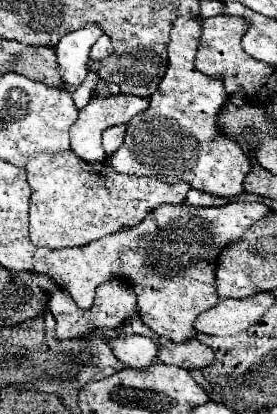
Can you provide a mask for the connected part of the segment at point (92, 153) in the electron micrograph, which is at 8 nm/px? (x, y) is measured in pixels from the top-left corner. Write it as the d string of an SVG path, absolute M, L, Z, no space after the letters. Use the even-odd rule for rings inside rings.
M124 93L90 99L90 103L84 109L80 109L78 121L70 127L70 149L76 155L80 155L80 159L84 159L84 161L90 161L90 163L104 161L106 153L102 153L102 143L100 143L102 133L108 127L114 127L114 125L120 125L120 123L128 123L134 115L138 115L144 109L148 109L148 99L132 97L132 95L124 95Z

